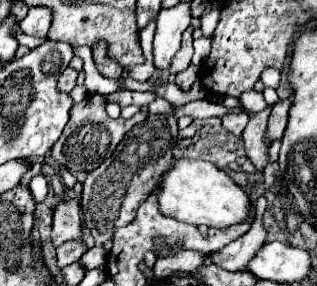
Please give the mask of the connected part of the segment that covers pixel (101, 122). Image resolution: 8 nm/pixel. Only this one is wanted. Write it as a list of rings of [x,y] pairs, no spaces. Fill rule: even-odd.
[[[88,93],[84,101],[76,103],[74,109],[70,109],[70,121],[66,123],[66,129],[62,131],[62,137],[54,143],[52,147],[52,159],[60,165],[66,165],[68,171],[72,173],[90,173],[94,171],[106,157],[110,157],[114,153],[114,149],[118,147],[118,143],[122,141],[122,137],[126,135],[126,131],[138,123],[142,123],[148,113],[138,111],[134,117],[130,119],[110,119],[104,111],[104,97],[98,93]]]

